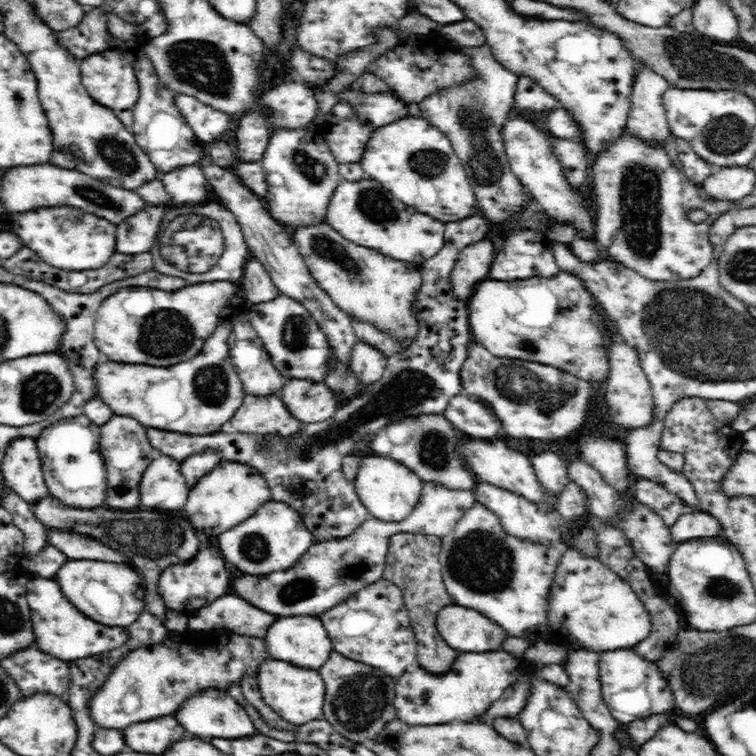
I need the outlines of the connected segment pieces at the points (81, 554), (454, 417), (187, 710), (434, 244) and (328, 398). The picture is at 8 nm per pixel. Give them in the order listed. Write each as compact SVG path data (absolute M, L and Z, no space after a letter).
M48 527L48 539L50 539L50 546L64 552L70 560L92 558L92 560L106 560L106 562L118 562L118 564L128 562L128 558L124 554L110 550L102 542L85 534L70 534L66 530L54 530Z
M456 394L443 412L448 419L465 436L476 438L494 438L500 434L501 422L485 404L474 402L468 396Z
M215 689L196 695L192 702L188 702L188 706L184 706L184 710L180 710L180 714L176 714L176 718L180 718L180 724L188 732L202 738L244 738L258 734L254 722L250 720L242 705L227 692L217 692Z
M370 178L358 182L343 179L338 183L329 198L324 220L347 240L383 251L385 255L404 262L422 264L438 254L447 243L444 222L420 213L412 206L408 208L380 182Z
M289 379L278 394L292 416L302 423L328 420L340 405L324 382L311 379Z

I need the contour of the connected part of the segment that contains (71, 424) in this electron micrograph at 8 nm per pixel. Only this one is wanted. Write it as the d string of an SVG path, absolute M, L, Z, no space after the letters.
M78 416L50 424L36 438L49 494L68 507L91 509L106 502L107 476L105 460L100 454L100 431L101 426L86 416Z

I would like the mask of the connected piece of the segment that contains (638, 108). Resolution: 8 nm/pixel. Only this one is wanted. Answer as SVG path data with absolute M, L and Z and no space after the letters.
M638 63L634 70L632 92L629 95L629 115L626 130L650 142L665 144L671 134L663 94L672 84L653 71L646 63Z

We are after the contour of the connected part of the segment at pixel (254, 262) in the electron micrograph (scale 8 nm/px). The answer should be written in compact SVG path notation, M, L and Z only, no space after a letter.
M250 258L244 263L239 284L242 298L252 305L268 302L280 294L263 263L257 258Z

